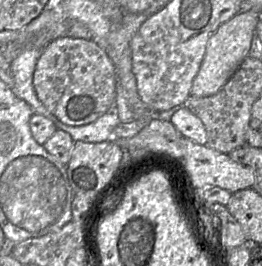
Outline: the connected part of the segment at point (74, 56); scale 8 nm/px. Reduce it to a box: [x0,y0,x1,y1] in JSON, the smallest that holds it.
[33,36,117,125]

